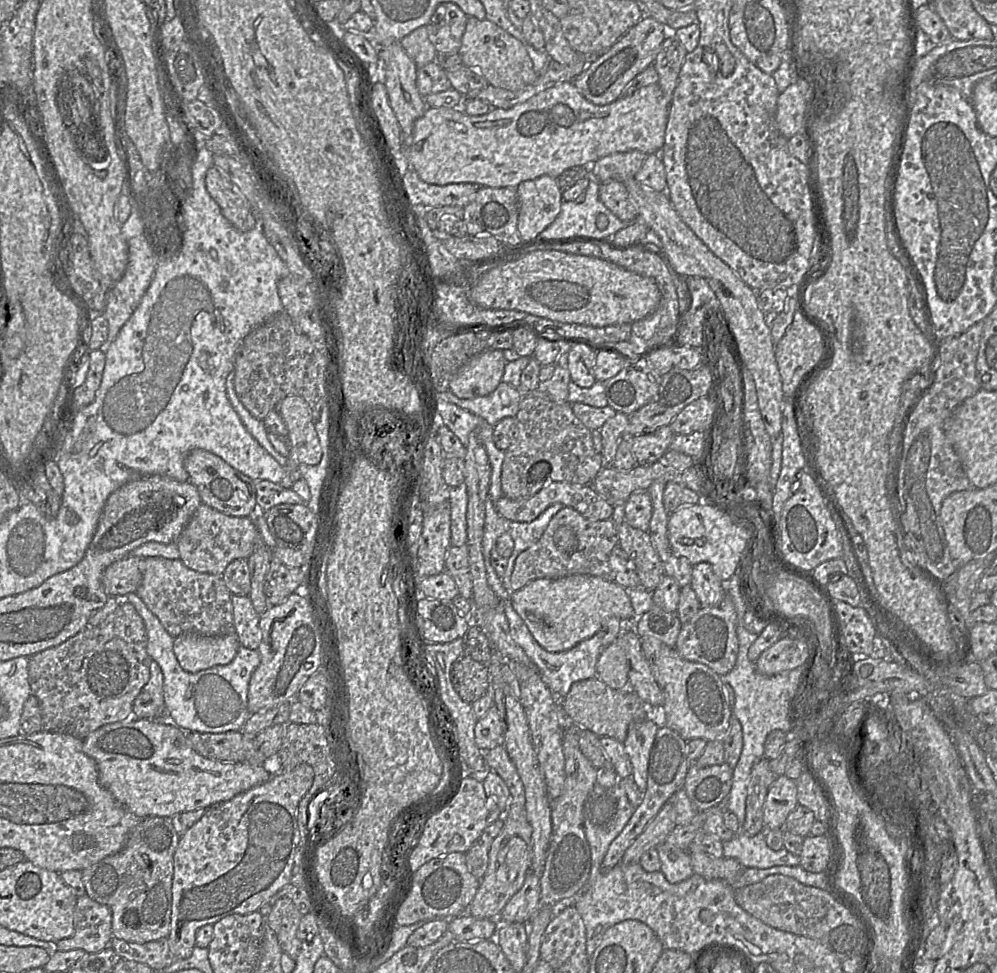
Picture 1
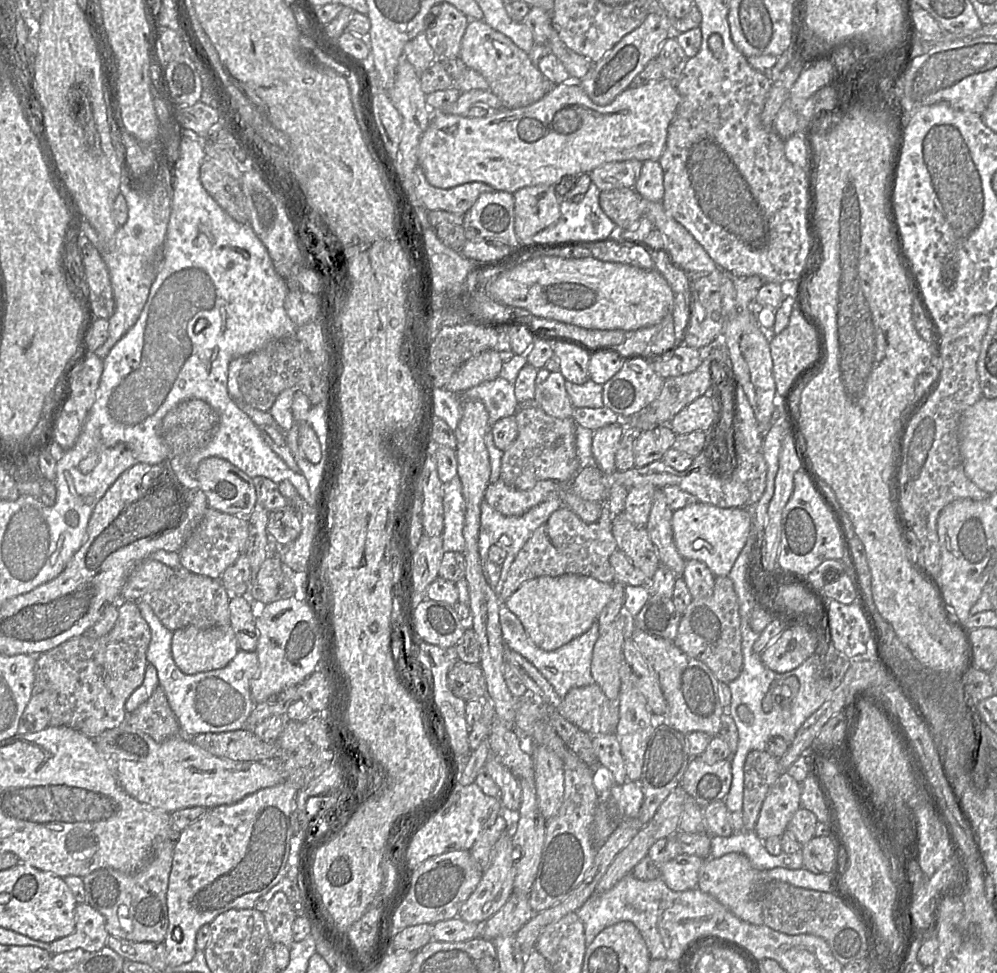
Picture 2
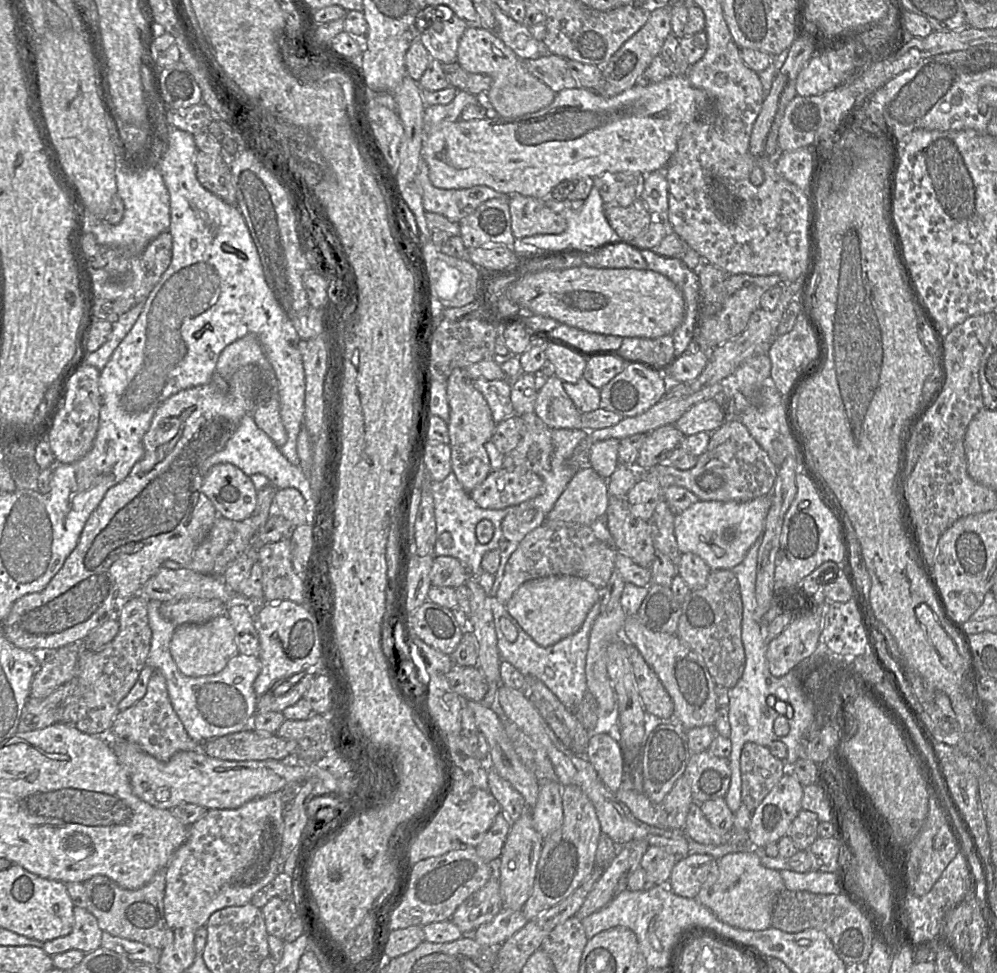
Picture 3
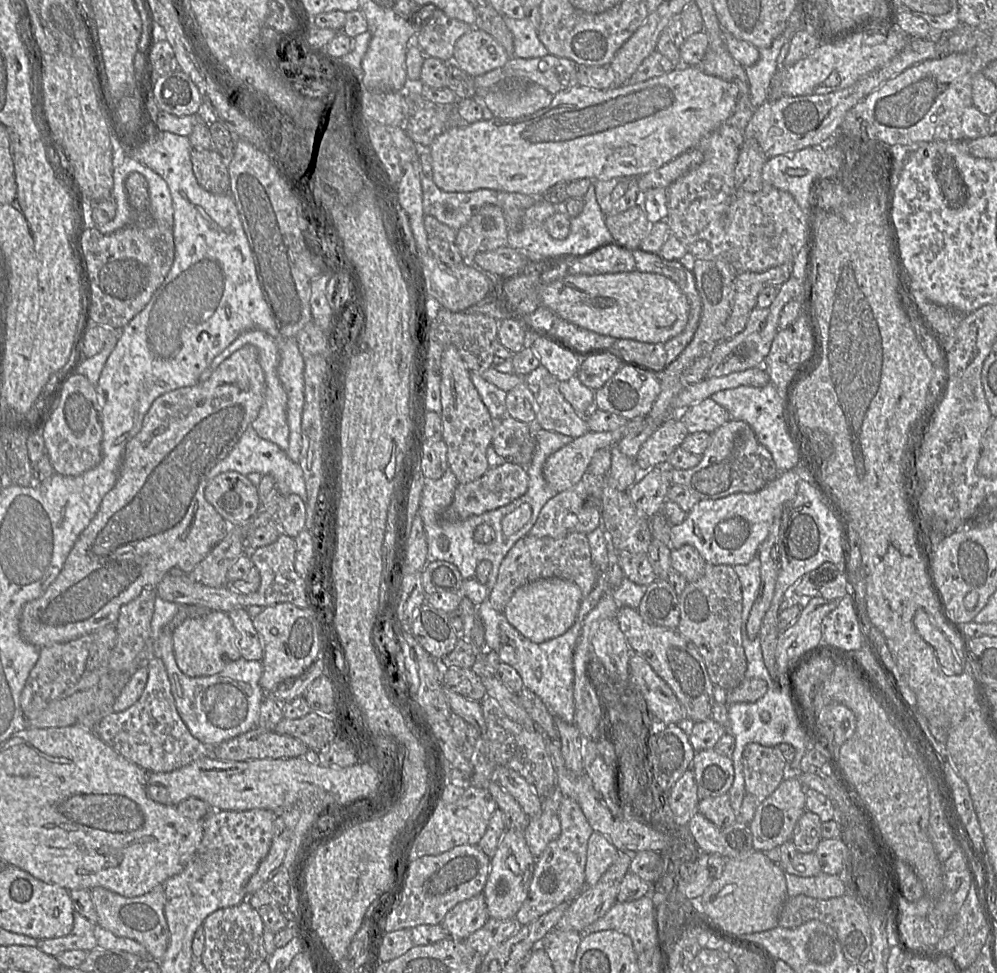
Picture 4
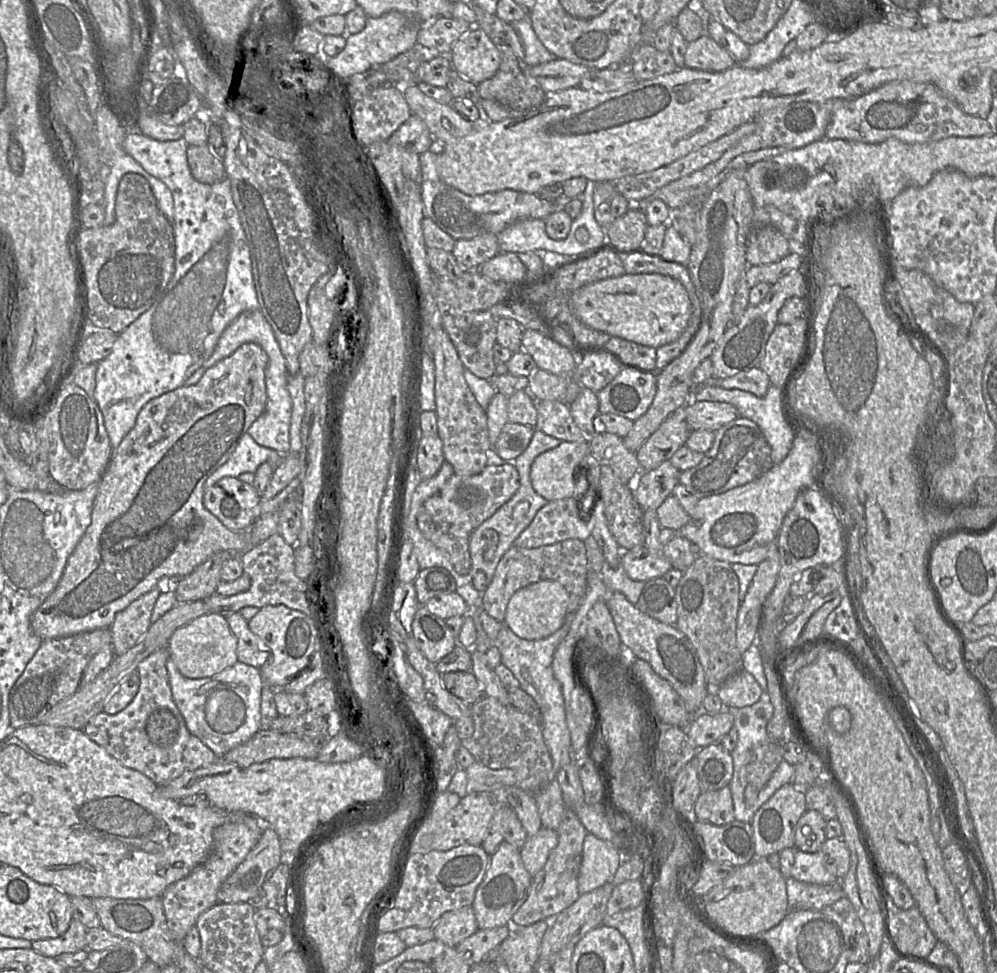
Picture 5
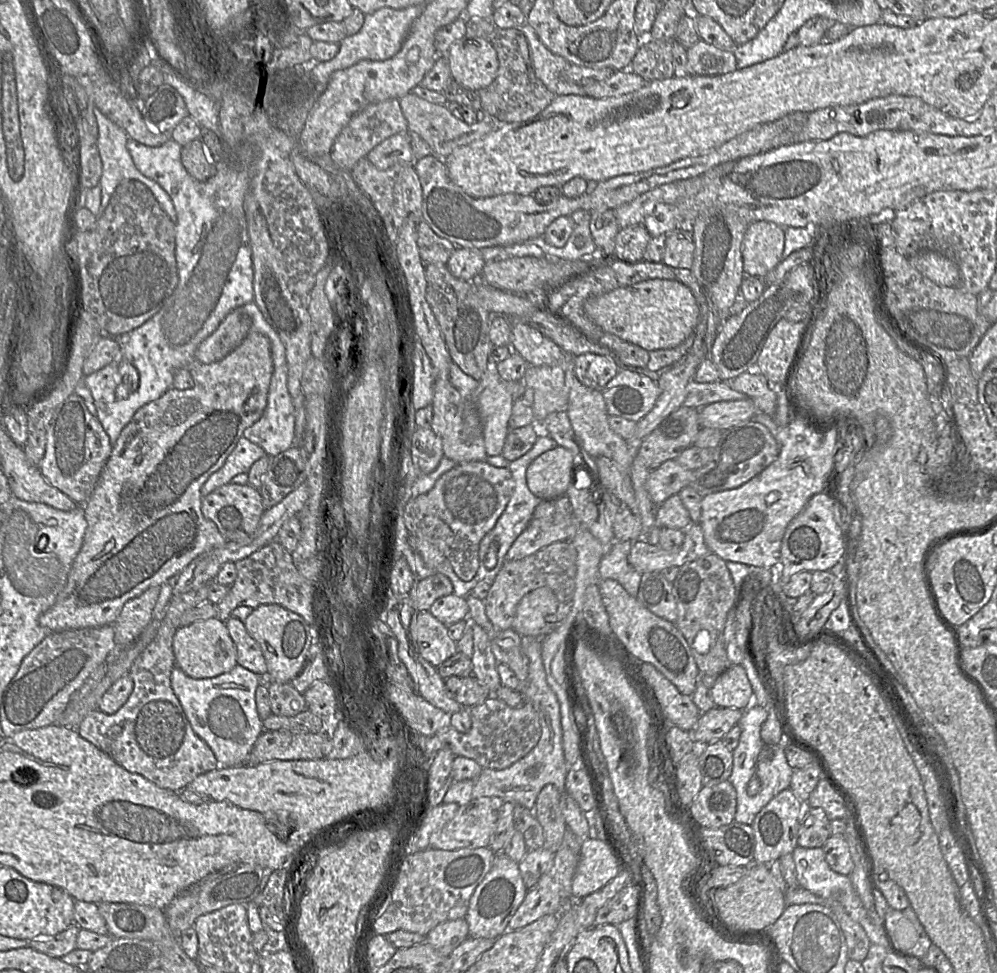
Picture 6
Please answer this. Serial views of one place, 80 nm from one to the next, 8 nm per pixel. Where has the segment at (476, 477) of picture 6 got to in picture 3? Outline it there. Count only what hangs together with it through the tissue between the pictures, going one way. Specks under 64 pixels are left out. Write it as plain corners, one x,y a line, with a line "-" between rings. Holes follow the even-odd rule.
502,468
491,471
469,495
480,508
500,510
535,498
542,487
543,479
536,473

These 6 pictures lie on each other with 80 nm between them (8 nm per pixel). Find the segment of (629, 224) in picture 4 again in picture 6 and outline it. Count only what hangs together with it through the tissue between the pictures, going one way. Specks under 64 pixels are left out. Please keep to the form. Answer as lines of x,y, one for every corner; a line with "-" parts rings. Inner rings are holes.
643,224
620,229
615,238
616,258
629,263
643,260
651,235

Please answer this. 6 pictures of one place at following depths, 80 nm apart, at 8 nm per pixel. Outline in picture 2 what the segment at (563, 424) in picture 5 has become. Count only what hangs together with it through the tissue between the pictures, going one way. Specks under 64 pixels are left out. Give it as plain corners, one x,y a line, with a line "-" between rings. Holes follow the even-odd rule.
560,371
551,372
549,377
535,389
534,399
550,416
572,417
574,406
565,388
566,379

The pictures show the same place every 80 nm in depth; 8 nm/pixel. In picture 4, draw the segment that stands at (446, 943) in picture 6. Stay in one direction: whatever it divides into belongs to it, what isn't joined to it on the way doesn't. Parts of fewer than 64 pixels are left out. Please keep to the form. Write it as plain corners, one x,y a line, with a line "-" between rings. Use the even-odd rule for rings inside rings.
481,893
450,909
441,925
450,938
465,940
483,927
489,918
485,899

